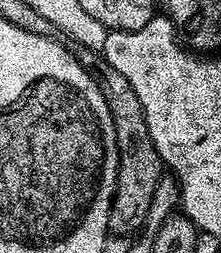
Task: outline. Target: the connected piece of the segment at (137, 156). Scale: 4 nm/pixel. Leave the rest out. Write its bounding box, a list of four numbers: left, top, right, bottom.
[77,48,165,235]

